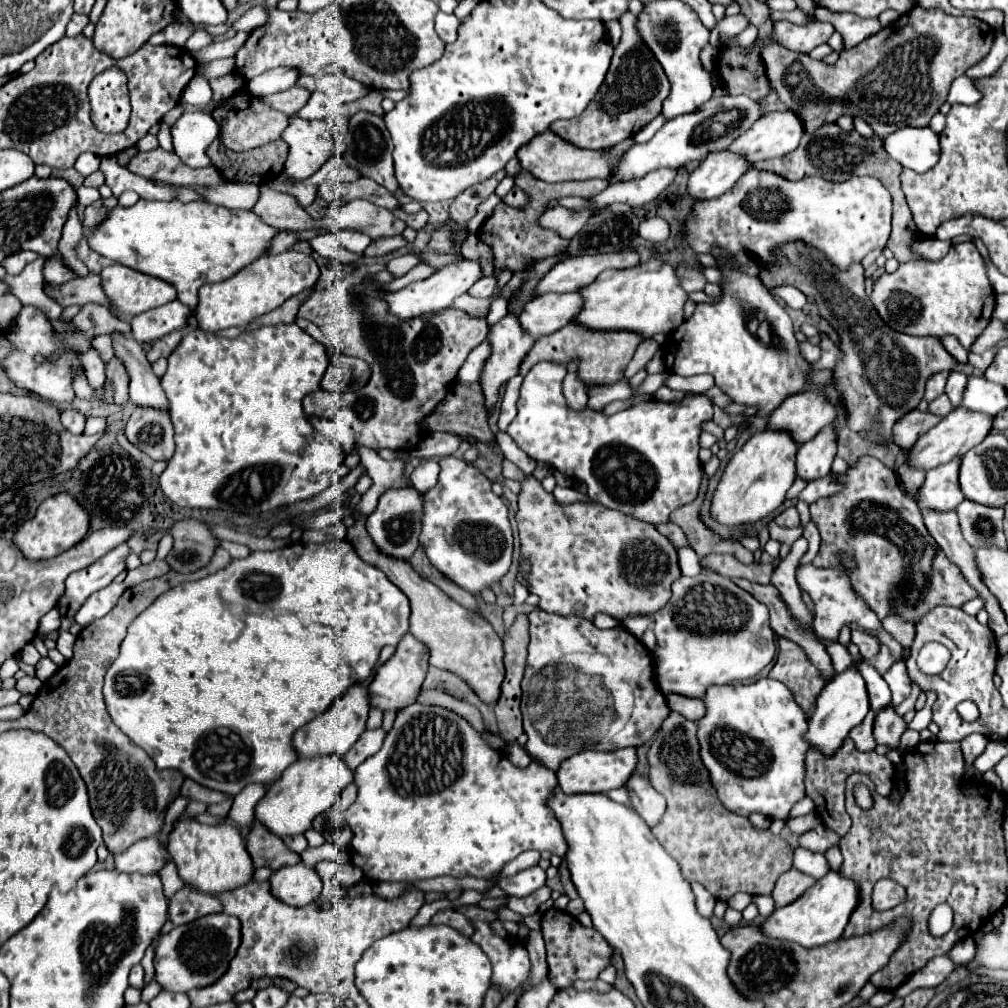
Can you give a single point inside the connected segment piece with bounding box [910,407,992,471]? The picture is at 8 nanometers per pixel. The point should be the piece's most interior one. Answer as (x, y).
(961, 429)

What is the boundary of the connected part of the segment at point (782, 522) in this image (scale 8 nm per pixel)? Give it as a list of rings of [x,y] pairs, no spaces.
[[[788,507],[788,509],[784,509],[780,515],[776,515],[774,521],[776,521],[776,525],[780,525],[780,527],[798,527],[798,525],[800,525],[796,507]]]

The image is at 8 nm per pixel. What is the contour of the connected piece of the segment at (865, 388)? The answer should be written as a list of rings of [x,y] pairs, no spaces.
[[[790,241],[790,243],[782,245],[780,249],[776,249],[772,253],[772,257],[776,259],[776,263],[774,261],[758,261],[756,257],[752,257],[756,267],[760,269],[760,279],[764,281],[764,285],[772,287],[772,289],[782,287],[782,285],[792,285],[792,287],[800,289],[806,297],[814,299],[814,305],[818,307],[820,317],[824,317],[838,333],[838,339],[840,339],[838,349],[842,351],[842,359],[838,359],[836,367],[834,367],[834,377],[836,377],[836,389],[840,391],[842,403],[846,405],[846,411],[848,411],[848,427],[856,433],[868,433],[874,429],[874,421],[878,421],[880,423],[878,433],[882,437],[890,437],[894,423],[898,419],[902,419],[906,413],[914,411],[918,407],[918,403],[924,399],[924,387],[926,387],[926,381],[930,379],[930,375],[934,375],[938,371],[946,371],[946,369],[950,371],[956,365],[956,361],[944,349],[940,339],[912,337],[906,333],[898,333],[882,321],[882,317],[874,309],[870,297],[864,291],[862,263],[852,263],[846,271],[840,271],[826,259],[826,255],[820,249],[814,249],[812,245],[806,245],[804,241]]]

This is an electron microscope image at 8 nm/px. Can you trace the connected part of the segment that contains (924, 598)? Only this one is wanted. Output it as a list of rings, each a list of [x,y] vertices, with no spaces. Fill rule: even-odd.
[[[862,457],[842,477],[842,483],[846,485],[842,493],[810,505],[822,537],[820,551],[812,561],[816,567],[838,567],[836,551],[840,549],[854,555],[858,567],[848,571],[852,587],[880,619],[896,611],[906,621],[918,623],[938,605],[960,607],[978,597],[978,591],[924,529],[918,505],[900,491],[892,469],[874,457]]]

